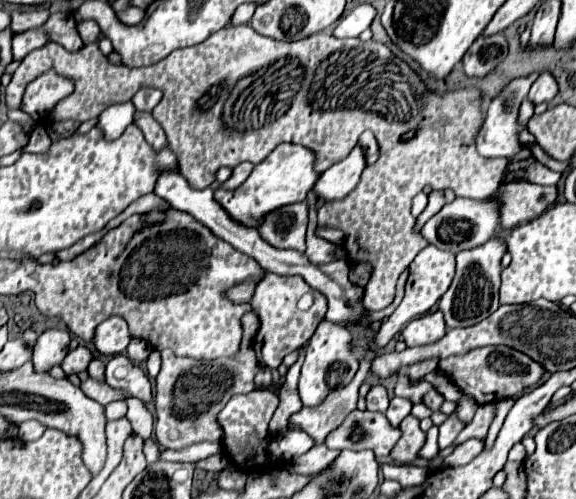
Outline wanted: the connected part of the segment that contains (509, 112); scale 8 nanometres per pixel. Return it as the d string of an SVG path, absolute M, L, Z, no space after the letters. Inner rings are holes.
M531 74L531 76L525 76L525 78L515 78L509 82L509 86L505 86L505 90L489 104L489 110L487 110L487 118L483 120L479 132L477 132L477 138L475 138L475 144L477 144L477 152L485 158L497 158L497 156L503 156L503 158L511 158L513 154L519 152L521 148L521 142L517 138L517 130L519 130L519 124L517 124L517 112L519 112L519 106L523 102L523 98L527 96L531 84L535 82L537 74Z

